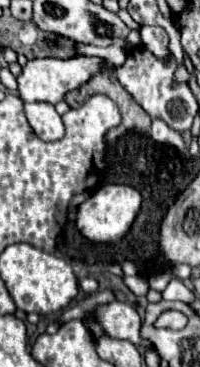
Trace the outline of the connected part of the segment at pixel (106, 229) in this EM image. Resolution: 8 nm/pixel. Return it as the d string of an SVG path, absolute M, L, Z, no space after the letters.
M107 183L107 185L101 185L99 189L95 189L89 195L89 199L77 207L75 225L91 241L101 241L101 243L117 241L129 231L139 207L141 207L141 193L137 189L133 189L129 185Z

